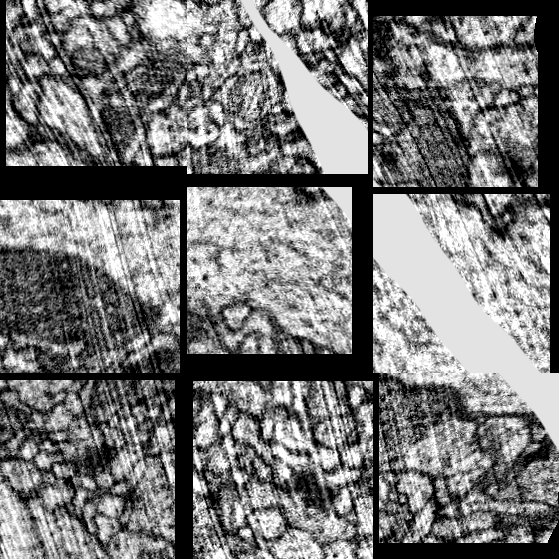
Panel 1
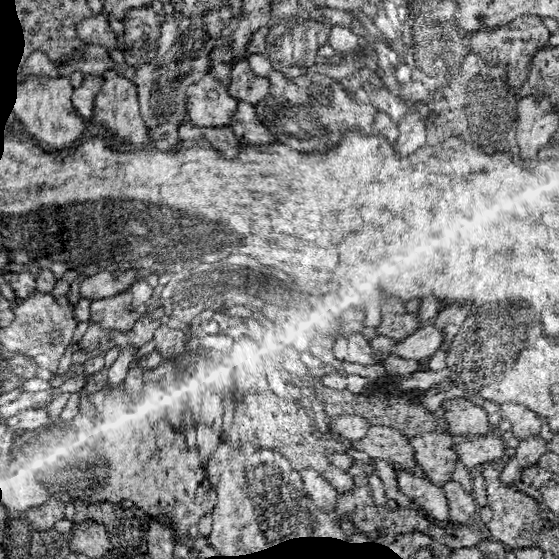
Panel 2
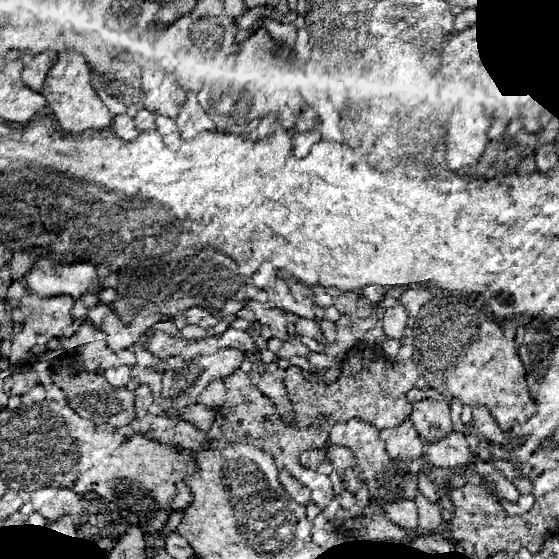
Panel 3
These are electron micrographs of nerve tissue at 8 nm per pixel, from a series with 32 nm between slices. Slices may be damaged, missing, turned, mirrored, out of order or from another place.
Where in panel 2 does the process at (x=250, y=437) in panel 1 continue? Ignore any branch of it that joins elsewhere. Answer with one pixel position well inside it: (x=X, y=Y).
(x=322, y=346)

